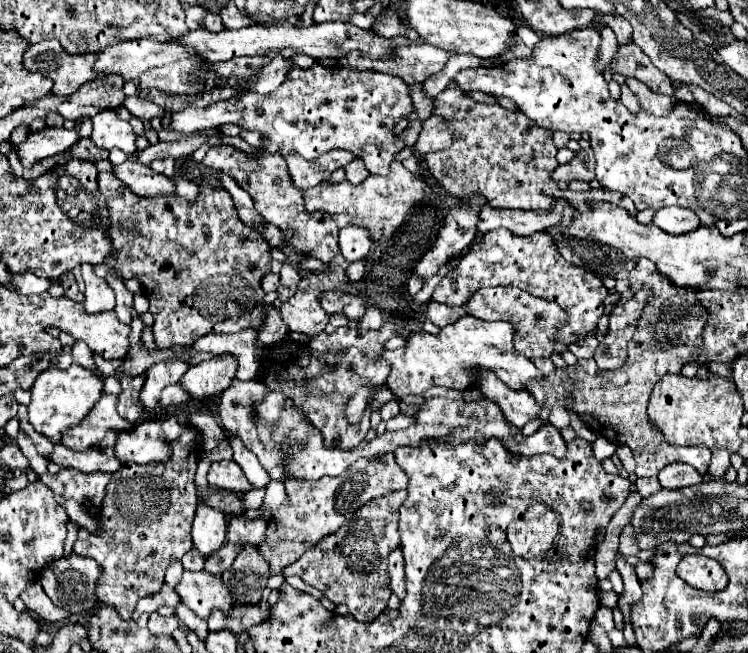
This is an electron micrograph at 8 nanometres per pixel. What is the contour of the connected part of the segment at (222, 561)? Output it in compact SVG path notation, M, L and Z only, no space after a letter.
M225 544L219 552L211 554L205 560L205 570L211 574L221 576L225 570L231 568L233 560L235 560L235 552L239 552L239 548L243 548L243 544Z

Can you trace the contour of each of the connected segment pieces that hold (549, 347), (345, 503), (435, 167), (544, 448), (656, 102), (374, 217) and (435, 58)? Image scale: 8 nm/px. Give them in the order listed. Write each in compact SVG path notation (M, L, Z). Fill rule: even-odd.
M511 286L481 288L467 302L467 308L447 308L447 304L439 304L435 300L431 300L427 304L427 316L439 328L443 328L447 324L453 324L455 320L459 320L465 314L475 316L479 320L487 320L487 322L491 322L491 320L505 320L505 322L513 324L516 330L514 347L517 352L521 352L527 358L535 358L535 356L551 358L555 354L555 332L559 332L559 328L567 322L567 314L555 302L539 300L537 296L531 296L529 292L523 292L523 290L511 288Z
M393 454L375 456L375 460L357 460L343 472L343 476L335 478L321 478L315 482L295 478L285 480L289 502L283 504L283 508L275 508L269 520L267 536L263 544L259 544L259 552L267 558L271 574L281 574L285 566L299 560L299 556L303 556L303 552L307 552L317 540L339 530L369 500L401 488L407 488L407 476L399 468Z
M449 84L435 98L433 114L443 116L451 124L453 144L451 148L426 154L427 169L447 192L455 194L457 198L479 192L489 200L489 206L493 208L551 208L553 200L549 198L565 198L577 208L585 208L579 206L585 202L611 202L631 212L631 216L637 214L633 202L613 190L561 190L551 180L551 172L555 166L559 166L555 160L557 148L553 144L553 134L537 126L519 110L509 112L499 104L479 104L465 96L465 92L461 92L455 84Z
M543 425L535 434L523 436L523 444L505 444L511 452L523 452L525 456L549 452L556 458L565 457L565 440L553 425Z
M633 77L626 79L626 84L637 95L643 109L655 116L666 116L673 109L671 96L655 94L639 80Z
M393 160L387 176L369 176L359 186L353 186L349 180L343 180L339 184L325 184L325 186L319 184L301 190L301 194L307 210L327 212L333 220L337 220L339 228L351 224L369 228L373 240L377 242L393 236L393 232L403 224L405 216L415 208L415 204L427 198L427 190L429 186L421 178L407 172L399 160Z
M411 44L397 48L395 58L381 58L369 60L363 58L359 52L349 52L345 58L339 60L339 66L347 66L351 70L373 70L373 72L387 72L401 78L407 84L425 82L431 74L443 70L449 60L449 52L443 48L435 48L431 44Z

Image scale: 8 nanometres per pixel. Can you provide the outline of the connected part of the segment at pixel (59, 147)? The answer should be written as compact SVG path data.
M45 126L43 130L33 132L27 138L27 142L15 146L15 150L17 150L17 156L23 164L23 168L31 168L43 158L71 150L71 146L77 144L79 140L81 140L81 136L77 134L75 128Z

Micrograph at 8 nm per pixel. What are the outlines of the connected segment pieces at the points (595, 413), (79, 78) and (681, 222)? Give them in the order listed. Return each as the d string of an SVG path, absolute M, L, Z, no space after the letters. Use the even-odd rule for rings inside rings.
M637 260L637 266L629 276L629 284L633 290L649 288L653 296L651 304L643 308L639 330L635 330L635 336L627 346L629 356L627 364L623 364L623 370L607 372L601 370L591 358L579 360L575 366L567 366L563 370L547 374L541 382L527 384L527 390L535 396L537 402L543 404L543 422L547 422L549 410L555 402L569 402L591 432L597 432L597 436L603 436L609 442L627 445L637 462L635 474L640 478L657 476L665 466L675 462L689 464L697 472L705 474L711 461L711 450L703 445L679 447L667 443L647 415L650 395L657 380L663 374L679 372L683 364L689 364L695 348L699 348L699 340L703 340L707 308L703 308L703 304L699 304L697 300L699 288L675 288L671 280L663 280L663 276L655 272L655 264L651 264L651 260ZM569 384L579 384L575 386L571 400L565 398L565 388Z
M45 40L39 44L31 44L25 52L25 66L29 72L39 72L45 78L51 78L55 82L55 94L57 96L71 96L77 92L85 82L93 82L99 76L95 76L95 56L97 54L67 54L57 40Z
M671 206L671 208L661 208L655 214L653 224L665 230L667 234L687 234L693 232L693 228L699 228L699 218L695 216L695 212L687 208Z

